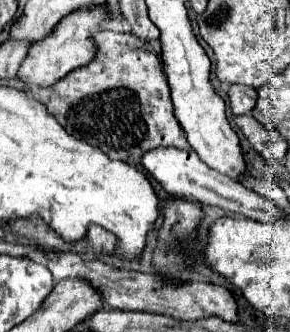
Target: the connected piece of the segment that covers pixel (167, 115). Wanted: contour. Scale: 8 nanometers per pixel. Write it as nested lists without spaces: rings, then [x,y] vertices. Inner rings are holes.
[[[99,31],[95,45],[99,53],[89,65],[73,69],[53,87],[33,87],[33,97],[47,105],[69,135],[99,147],[111,159],[139,165],[141,155],[157,147],[189,151],[185,133],[173,115],[167,77],[157,51],[135,35],[115,31]]]

